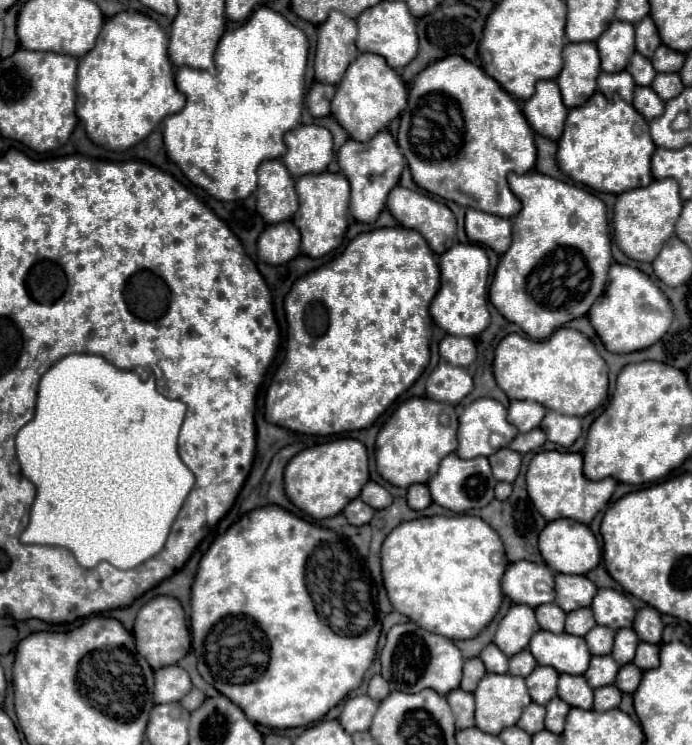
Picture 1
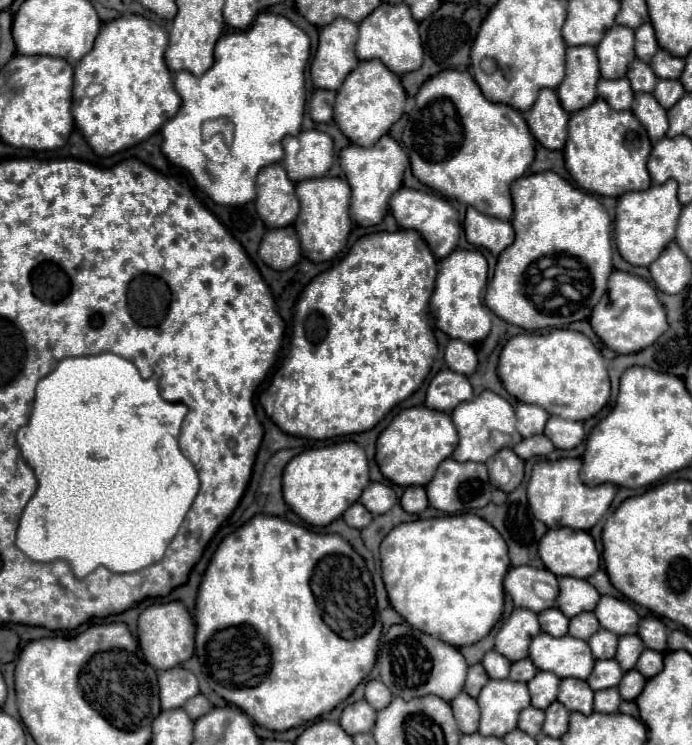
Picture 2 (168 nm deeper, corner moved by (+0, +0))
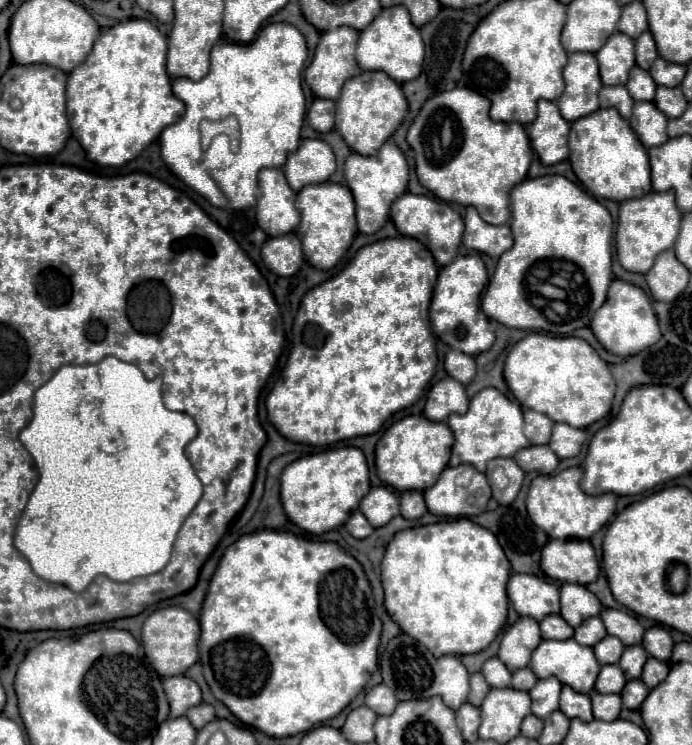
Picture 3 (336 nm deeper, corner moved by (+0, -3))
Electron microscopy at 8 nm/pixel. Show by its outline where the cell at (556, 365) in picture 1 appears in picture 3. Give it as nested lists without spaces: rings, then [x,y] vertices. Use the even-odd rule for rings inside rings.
[[[527,334],[507,354],[503,376],[511,394],[525,408],[541,412],[555,422],[585,428],[611,412],[615,380],[609,366],[583,338]]]

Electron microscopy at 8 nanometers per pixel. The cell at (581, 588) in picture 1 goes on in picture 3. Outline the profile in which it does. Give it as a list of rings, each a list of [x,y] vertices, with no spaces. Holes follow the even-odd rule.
[[[565,582],[561,586],[561,616],[573,628],[577,628],[583,620],[591,616],[597,616],[601,608],[603,604],[599,602],[599,598],[593,592],[589,592],[585,586],[571,582]]]

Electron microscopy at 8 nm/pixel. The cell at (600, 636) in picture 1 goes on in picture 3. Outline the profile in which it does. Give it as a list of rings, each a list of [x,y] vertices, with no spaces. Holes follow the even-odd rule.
[[[605,636],[603,640],[599,640],[599,644],[593,646],[595,650],[595,658],[599,664],[615,664],[619,662],[619,656],[623,654],[623,642],[615,636]]]

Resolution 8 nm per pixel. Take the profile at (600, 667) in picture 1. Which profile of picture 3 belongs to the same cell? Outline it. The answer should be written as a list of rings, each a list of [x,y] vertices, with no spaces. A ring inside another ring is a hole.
[[[605,664],[601,666],[601,672],[597,676],[597,682],[595,682],[595,690],[597,692],[613,692],[613,694],[619,694],[623,690],[623,684],[625,684],[625,676],[621,672],[621,668],[617,664]]]

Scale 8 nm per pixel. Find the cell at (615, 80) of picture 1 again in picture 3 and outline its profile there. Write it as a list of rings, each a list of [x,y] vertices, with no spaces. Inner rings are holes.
[[[603,86],[599,92],[599,100],[601,100],[601,108],[617,108],[617,112],[623,118],[631,116],[633,100],[625,86]]]

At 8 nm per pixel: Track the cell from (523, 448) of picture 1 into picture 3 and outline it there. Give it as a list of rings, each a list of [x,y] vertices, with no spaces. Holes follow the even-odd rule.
[[[529,446],[519,450],[513,458],[525,472],[537,470],[541,474],[551,474],[559,462],[559,458],[555,456],[555,452],[551,452],[549,446]]]

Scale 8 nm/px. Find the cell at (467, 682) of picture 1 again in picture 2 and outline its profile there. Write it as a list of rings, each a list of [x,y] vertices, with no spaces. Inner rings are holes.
[[[473,665],[469,667],[469,675],[467,675],[467,683],[465,683],[465,691],[471,695],[471,697],[477,697],[479,691],[483,689],[483,685],[489,681],[485,669],[481,665]]]

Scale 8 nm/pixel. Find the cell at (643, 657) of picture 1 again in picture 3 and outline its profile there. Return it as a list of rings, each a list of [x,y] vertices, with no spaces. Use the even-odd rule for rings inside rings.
[[[649,658],[647,664],[643,666],[641,680],[643,680],[649,688],[655,688],[655,684],[659,684],[659,682],[665,680],[667,672],[669,672],[669,664],[667,664],[667,662],[661,662],[661,660]]]

